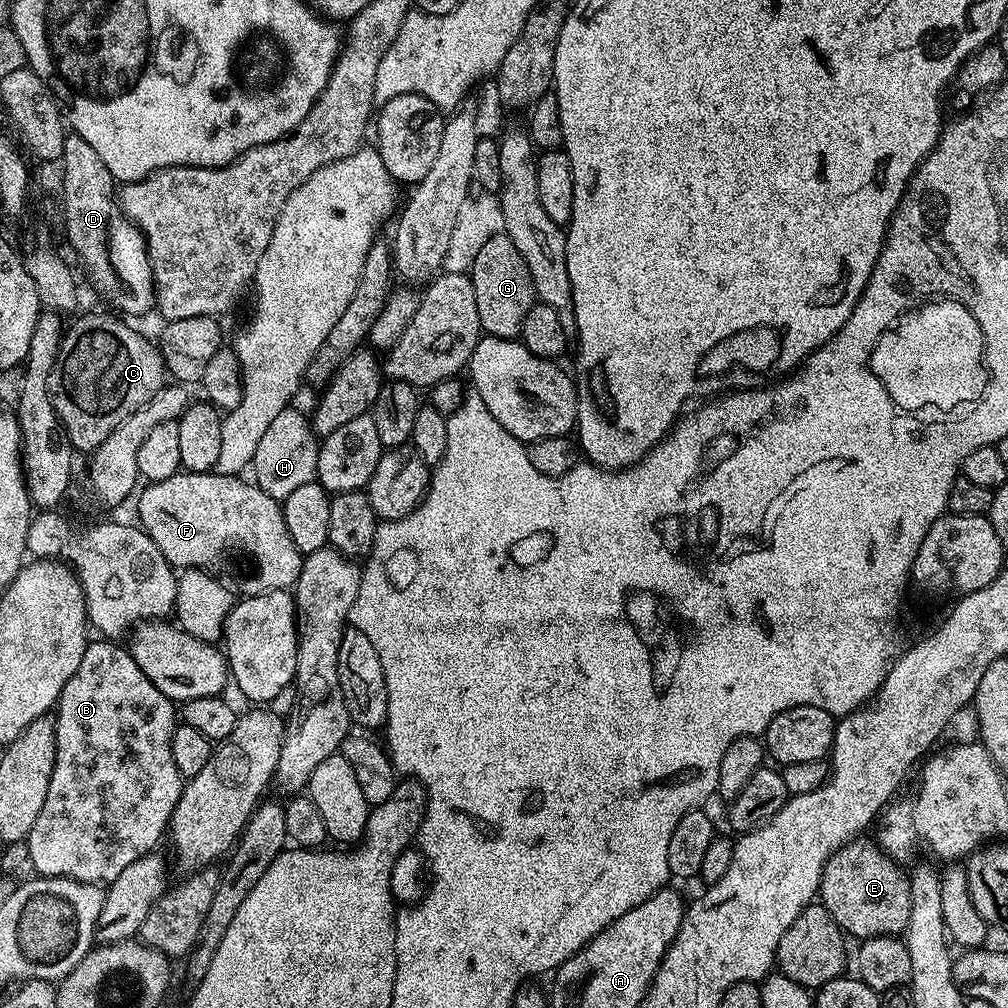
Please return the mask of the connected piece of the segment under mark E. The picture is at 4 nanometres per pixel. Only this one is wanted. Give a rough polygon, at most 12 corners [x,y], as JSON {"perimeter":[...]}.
{"perimeter":[[871,839],[826,862],[819,903],[857,941],[899,937],[910,879]]}

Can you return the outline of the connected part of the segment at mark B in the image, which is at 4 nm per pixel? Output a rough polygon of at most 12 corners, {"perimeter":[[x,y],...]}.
{"perimeter":[[108,638],[54,709],[42,876],[107,885],[165,839],[177,705]]}

